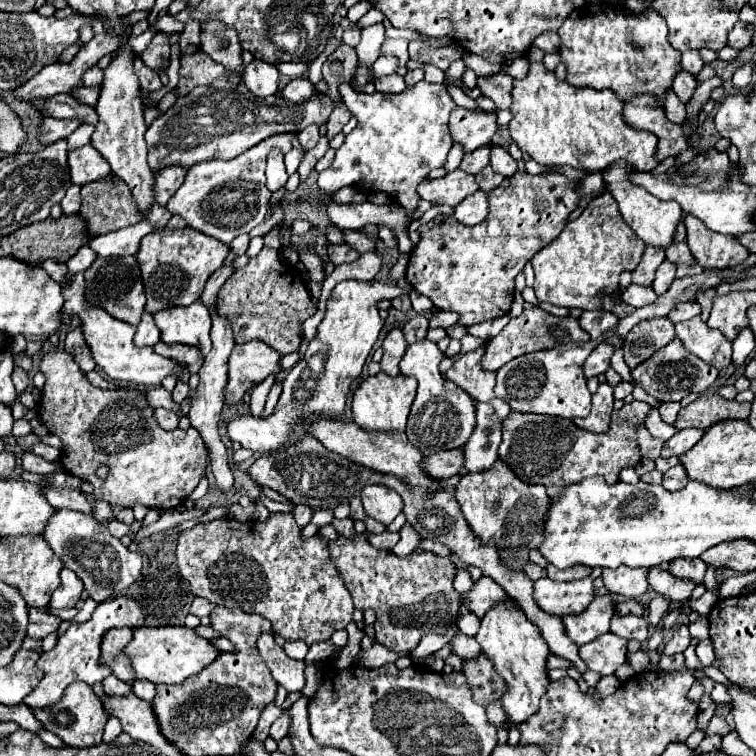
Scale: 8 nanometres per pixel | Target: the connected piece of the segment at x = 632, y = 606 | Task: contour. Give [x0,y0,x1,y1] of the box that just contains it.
[617,600,645,616]

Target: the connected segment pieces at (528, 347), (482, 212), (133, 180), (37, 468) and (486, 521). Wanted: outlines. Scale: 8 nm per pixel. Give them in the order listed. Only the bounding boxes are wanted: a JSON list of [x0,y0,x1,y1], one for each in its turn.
[[483,304,589,370],[455,190,489,226],[91,38,155,216],[21,452,57,474],[455,460,549,570]]

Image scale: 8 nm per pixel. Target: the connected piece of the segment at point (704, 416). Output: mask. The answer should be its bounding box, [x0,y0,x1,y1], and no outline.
[675,392,749,430]

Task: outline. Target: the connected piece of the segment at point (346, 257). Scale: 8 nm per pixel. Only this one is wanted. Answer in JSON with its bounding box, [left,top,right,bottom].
[329,244,359,266]

